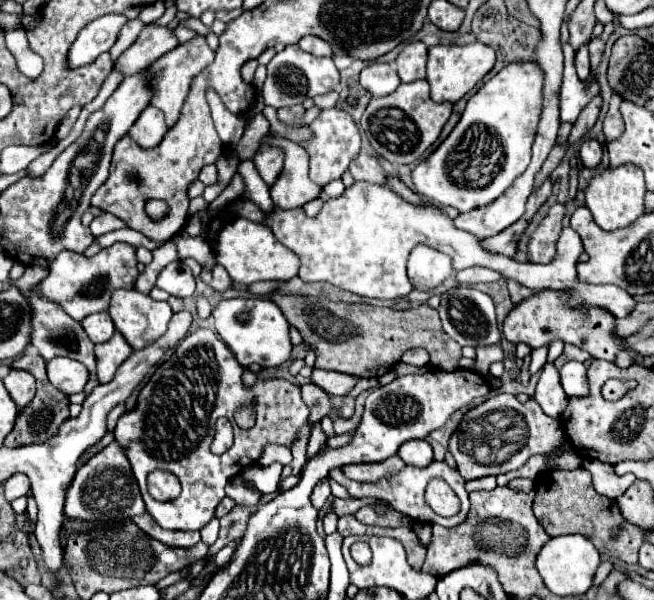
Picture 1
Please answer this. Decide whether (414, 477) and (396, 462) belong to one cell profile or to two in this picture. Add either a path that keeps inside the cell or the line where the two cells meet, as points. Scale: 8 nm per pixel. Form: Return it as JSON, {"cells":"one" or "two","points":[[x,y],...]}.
{"cells":"two","points":[[343,466],[344,474],[348,478],[363,483],[374,483],[388,479],[390,476],[395,476],[407,465]]}

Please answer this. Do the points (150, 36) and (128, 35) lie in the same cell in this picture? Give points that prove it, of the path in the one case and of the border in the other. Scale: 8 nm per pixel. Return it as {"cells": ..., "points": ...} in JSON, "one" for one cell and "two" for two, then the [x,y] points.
{"cells":"two","points":[[114,62],[118,59],[118,56],[122,54],[122,52],[125,52],[138,39],[138,36],[140,35],[140,32],[144,29],[145,25]]}

